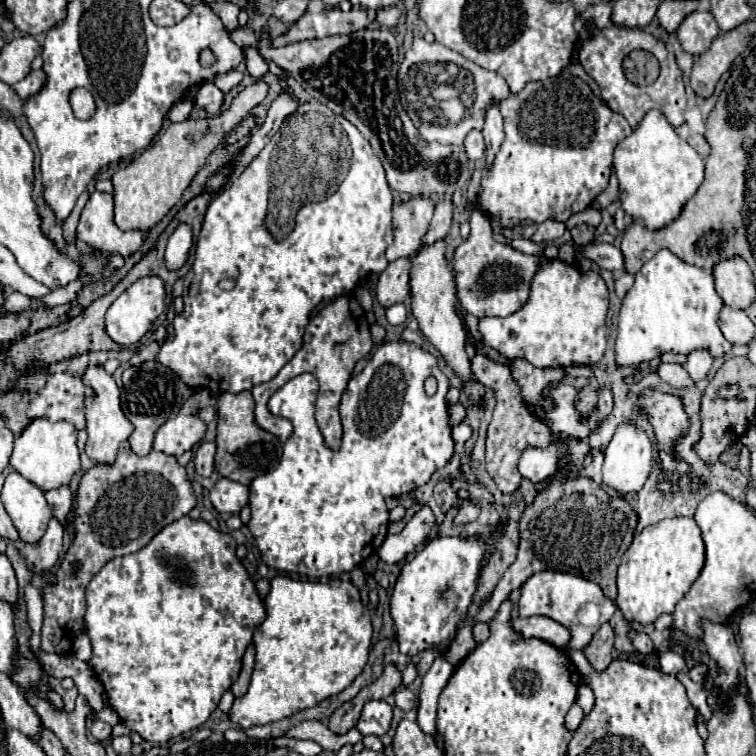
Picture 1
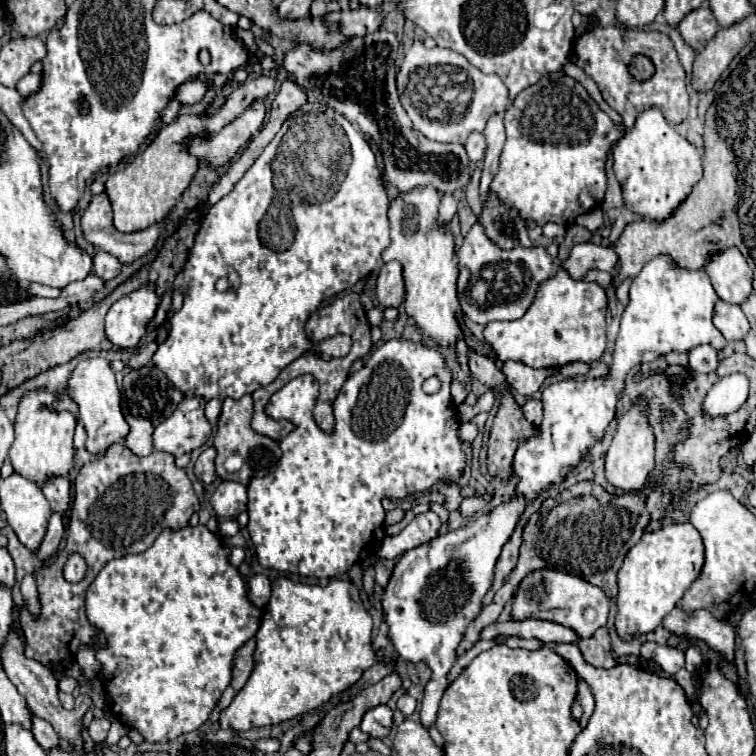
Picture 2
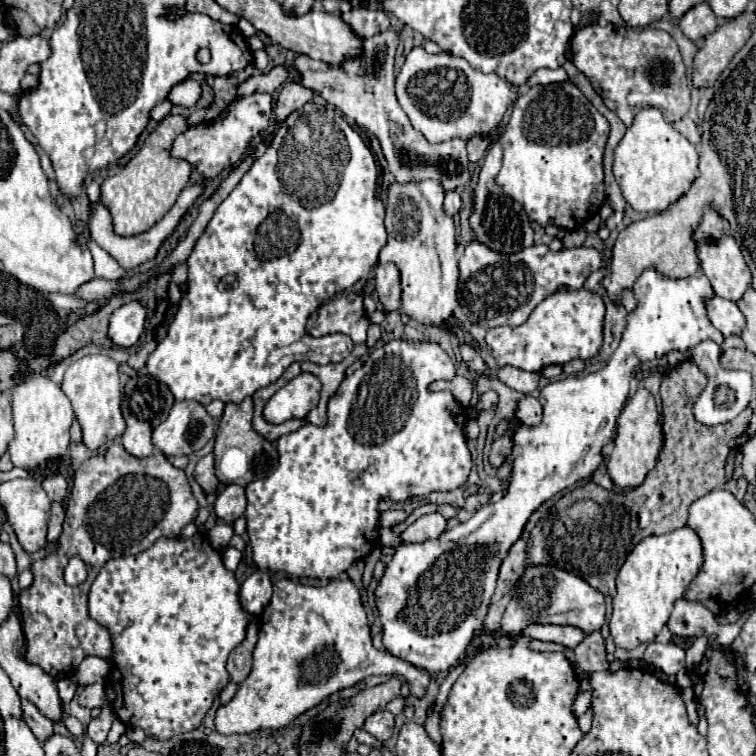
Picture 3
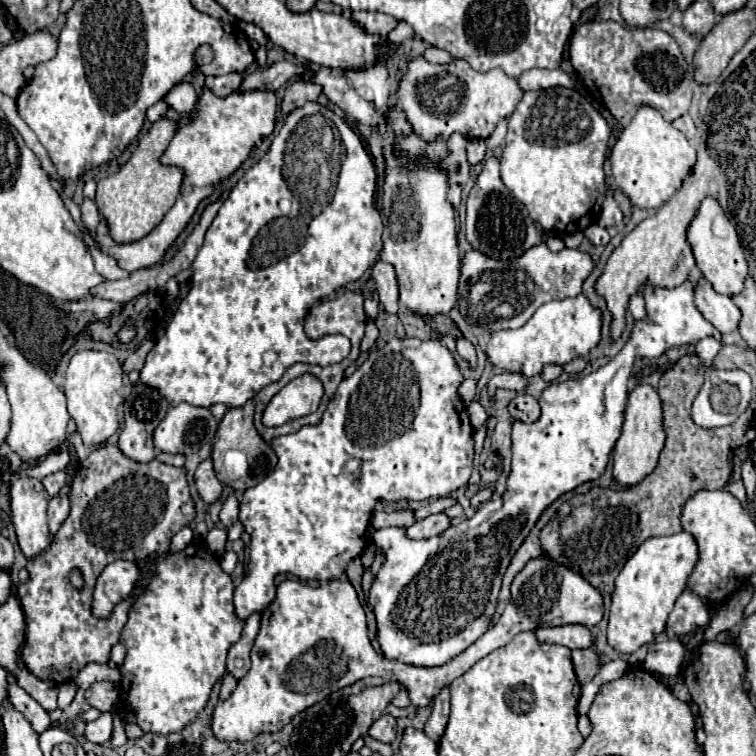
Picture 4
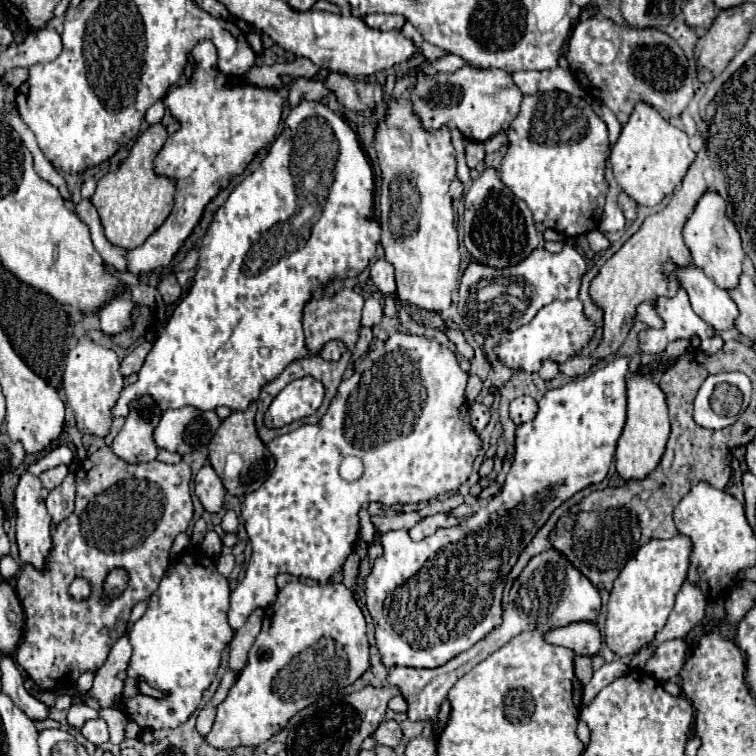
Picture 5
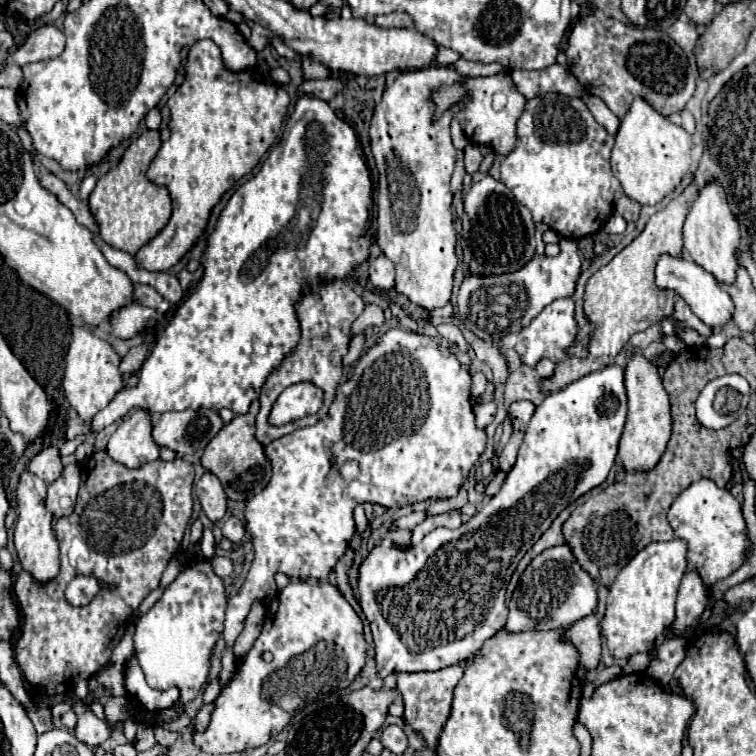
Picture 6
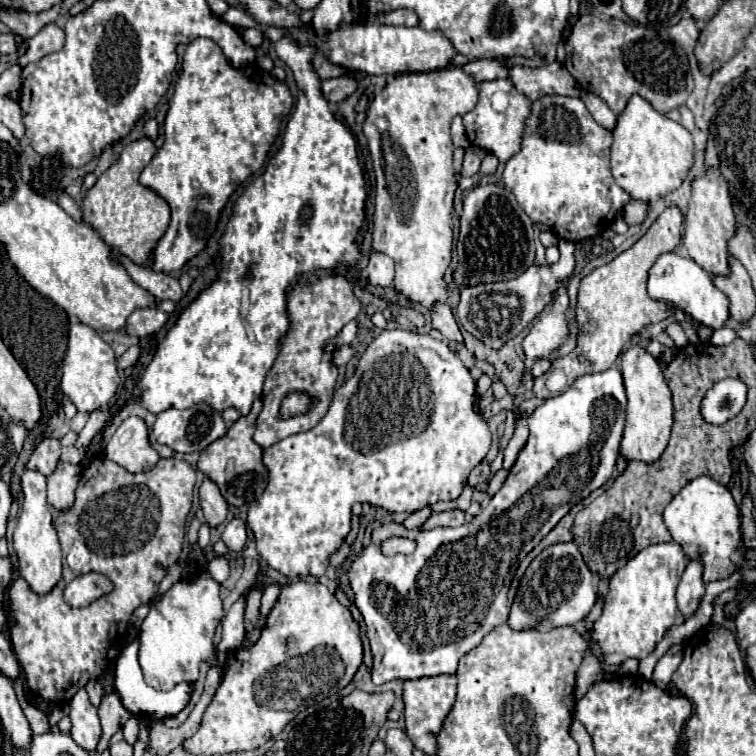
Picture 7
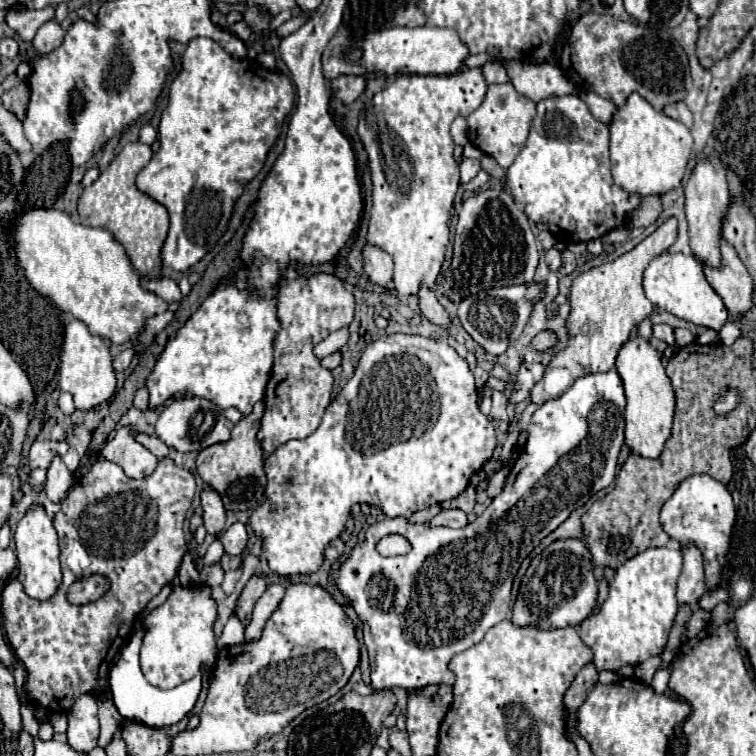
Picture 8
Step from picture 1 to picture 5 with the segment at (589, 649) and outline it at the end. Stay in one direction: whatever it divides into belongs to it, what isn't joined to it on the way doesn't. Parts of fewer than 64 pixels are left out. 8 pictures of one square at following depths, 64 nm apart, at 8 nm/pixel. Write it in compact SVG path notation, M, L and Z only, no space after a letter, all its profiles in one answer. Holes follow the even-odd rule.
M576 656L574 658L574 666L576 666L576 678L582 684L588 684L590 678L592 678L592 660L590 658L582 658L582 656Z

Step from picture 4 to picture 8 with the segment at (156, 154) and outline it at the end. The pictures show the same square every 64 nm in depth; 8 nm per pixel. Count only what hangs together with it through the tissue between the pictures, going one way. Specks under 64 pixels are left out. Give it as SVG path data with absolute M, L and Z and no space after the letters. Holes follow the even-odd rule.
M140 142L126 144L120 150L120 154L110 162L110 166L100 174L100 178L92 186L84 188L84 192L78 200L78 216L80 216L80 224L84 224L84 226L100 226L100 228L110 230L114 234L114 238L124 246L134 270L148 280L158 280L158 278L164 278L164 274L162 274L162 246L164 246L164 240L168 234L168 212L162 204L154 202L150 196L138 192L134 186L136 174L150 162L150 158L152 158L150 146L140 144Z

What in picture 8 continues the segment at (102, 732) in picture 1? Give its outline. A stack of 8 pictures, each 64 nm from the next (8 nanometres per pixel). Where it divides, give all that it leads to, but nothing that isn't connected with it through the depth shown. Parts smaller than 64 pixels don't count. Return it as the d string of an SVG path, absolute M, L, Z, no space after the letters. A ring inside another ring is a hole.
M80 696L68 712L68 744L82 754L88 754L98 744L98 700Z

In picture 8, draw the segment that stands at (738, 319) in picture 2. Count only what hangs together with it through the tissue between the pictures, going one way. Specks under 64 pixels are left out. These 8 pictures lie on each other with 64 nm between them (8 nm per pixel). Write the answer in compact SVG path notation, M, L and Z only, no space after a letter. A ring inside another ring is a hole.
M662 252L644 270L642 284L644 284L646 298L654 306L664 308L666 312L670 312L676 318L682 318L682 320L692 322L696 326L714 328L714 330L720 330L724 326L724 322L728 320L728 310L726 310L722 298L706 282L704 272L702 272L702 264L694 256Z

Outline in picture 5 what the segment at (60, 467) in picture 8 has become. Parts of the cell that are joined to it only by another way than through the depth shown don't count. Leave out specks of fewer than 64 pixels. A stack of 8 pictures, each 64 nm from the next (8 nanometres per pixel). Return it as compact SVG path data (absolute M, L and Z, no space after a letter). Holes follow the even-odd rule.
M68 472L64 482L60 486L56 486L54 490L50 490L50 494L46 498L48 514L52 516L54 524L58 524L60 520L64 520L72 514L74 498L76 498L76 478L72 472Z

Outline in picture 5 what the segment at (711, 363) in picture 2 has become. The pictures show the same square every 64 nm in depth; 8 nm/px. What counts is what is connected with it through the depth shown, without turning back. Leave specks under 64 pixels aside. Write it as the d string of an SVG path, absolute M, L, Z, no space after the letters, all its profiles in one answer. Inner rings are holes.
M716 334L716 336L712 336L712 338L706 338L706 340L700 342L700 350L706 352L706 354L714 354L714 352L718 352L722 346L724 346L724 340L720 338L720 334Z

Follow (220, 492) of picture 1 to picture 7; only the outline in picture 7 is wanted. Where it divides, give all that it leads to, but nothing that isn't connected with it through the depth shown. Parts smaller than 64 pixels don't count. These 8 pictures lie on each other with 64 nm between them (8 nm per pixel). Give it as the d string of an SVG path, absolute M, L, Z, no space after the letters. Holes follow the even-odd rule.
M238 518L228 522L228 526L222 532L222 542L228 546L228 550L242 552L246 544L246 524Z

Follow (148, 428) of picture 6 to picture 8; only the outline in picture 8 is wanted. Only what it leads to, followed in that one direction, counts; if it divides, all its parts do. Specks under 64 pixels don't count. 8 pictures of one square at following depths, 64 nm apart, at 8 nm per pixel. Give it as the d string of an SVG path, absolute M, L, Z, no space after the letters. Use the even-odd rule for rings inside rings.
M120 428L114 440L108 440L102 456L114 464L118 464L128 478L146 478L156 468L158 460L152 452L148 452L142 444L134 440L134 428Z

